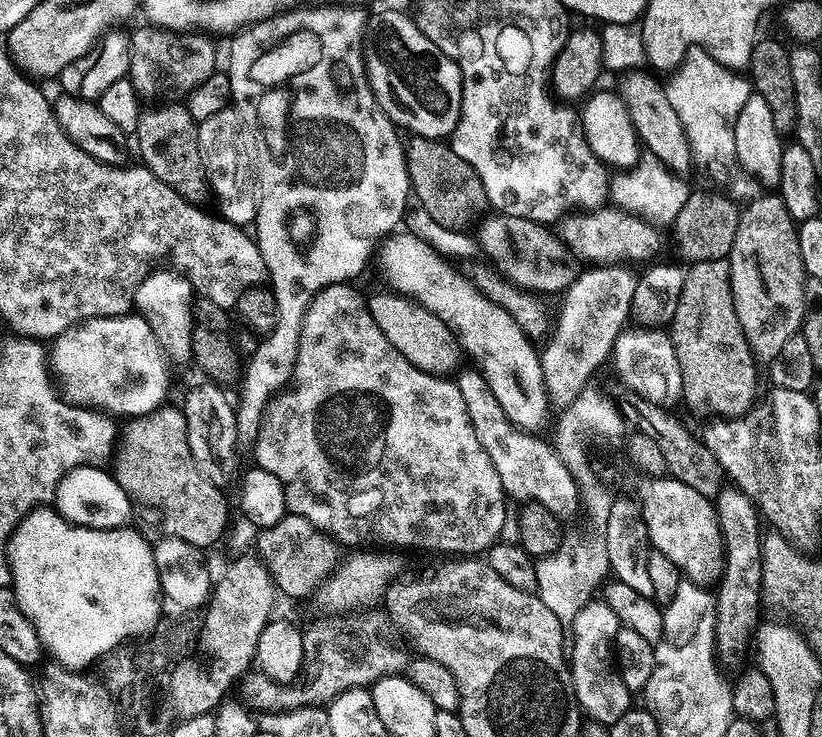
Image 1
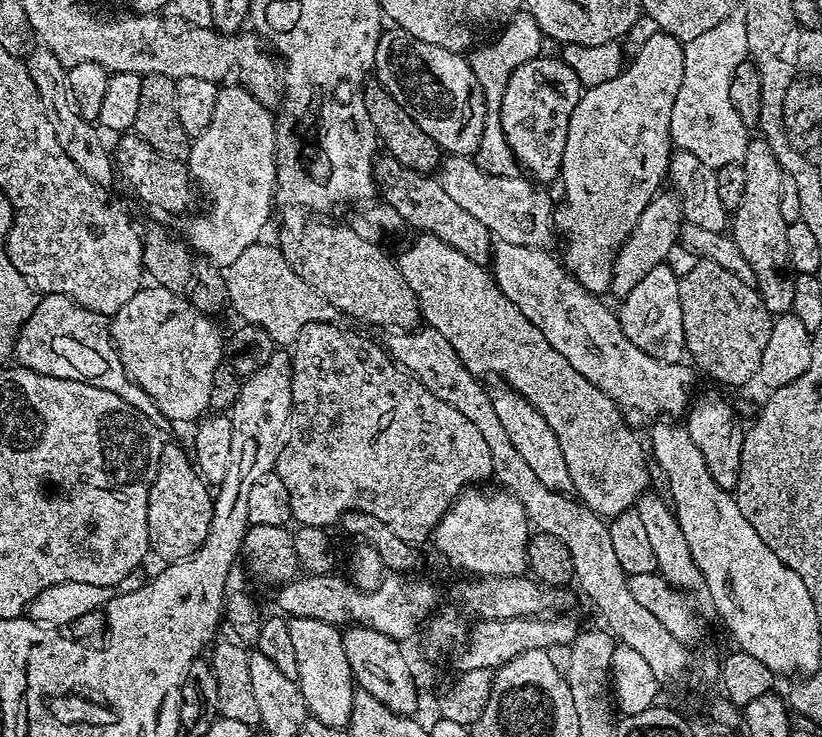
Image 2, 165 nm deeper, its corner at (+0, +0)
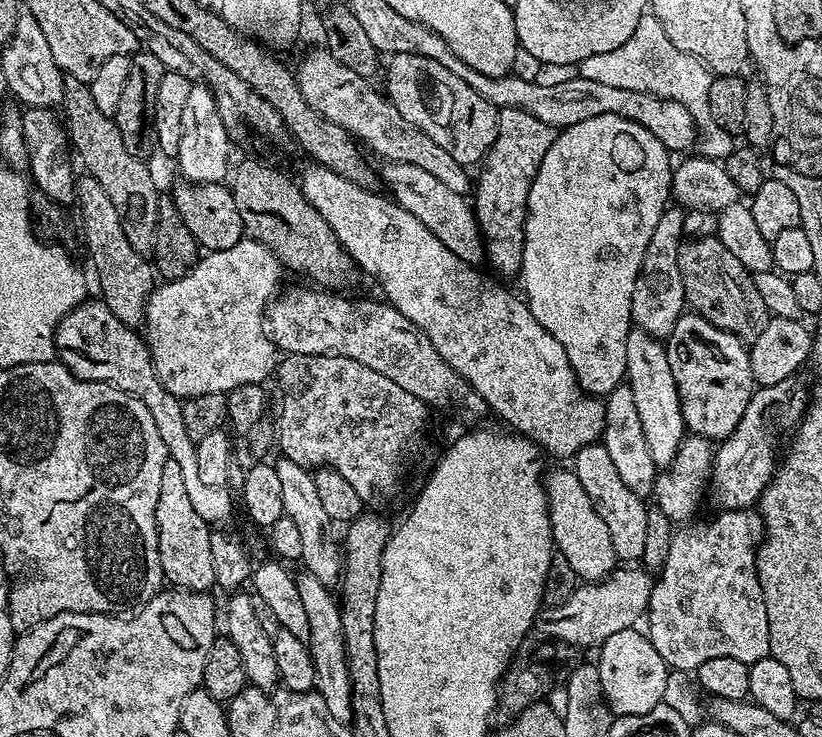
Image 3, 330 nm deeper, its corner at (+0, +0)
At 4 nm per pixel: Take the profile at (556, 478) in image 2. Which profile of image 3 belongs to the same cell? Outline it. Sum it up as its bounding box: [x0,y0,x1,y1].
[544,467,618,582]

